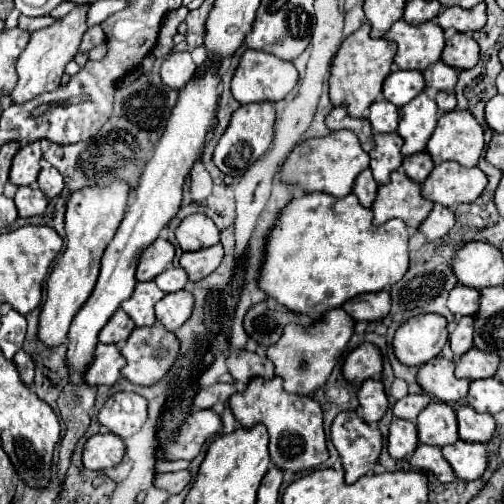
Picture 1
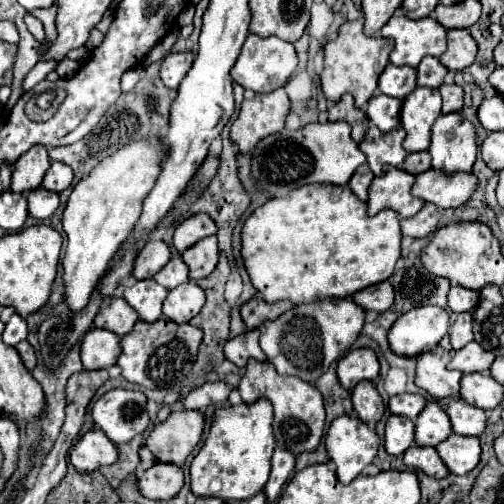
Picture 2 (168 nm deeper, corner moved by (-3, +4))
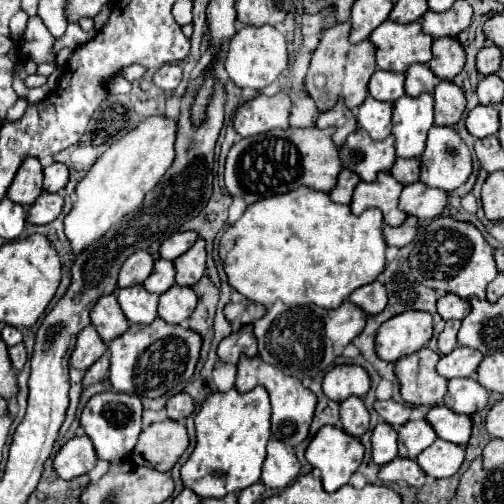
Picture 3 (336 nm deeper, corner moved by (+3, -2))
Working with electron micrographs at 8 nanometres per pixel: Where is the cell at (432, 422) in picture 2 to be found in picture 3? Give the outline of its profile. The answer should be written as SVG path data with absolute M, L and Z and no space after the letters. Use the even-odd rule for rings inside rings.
M426 419L408 421L398 431L398 453L402 457L416 459L434 441L436 441L436 431L432 431L432 425L428 425Z

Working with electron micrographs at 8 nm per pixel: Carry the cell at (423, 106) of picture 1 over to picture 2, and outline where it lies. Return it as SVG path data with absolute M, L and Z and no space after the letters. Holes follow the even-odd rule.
M416 87L402 103L402 129L406 131L404 149L408 153L428 151L430 129L440 115L440 91L430 87Z

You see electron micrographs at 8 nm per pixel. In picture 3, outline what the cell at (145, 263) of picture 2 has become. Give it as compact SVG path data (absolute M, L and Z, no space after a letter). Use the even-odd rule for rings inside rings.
M136 251L132 253L126 263L122 265L120 277L118 277L118 287L134 287L134 285L142 285L148 275L154 269L154 259L148 251Z

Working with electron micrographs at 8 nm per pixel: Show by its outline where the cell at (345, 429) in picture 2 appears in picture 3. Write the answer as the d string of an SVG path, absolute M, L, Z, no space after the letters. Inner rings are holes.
M324 425L306 449L306 459L322 473L326 491L336 491L348 483L364 459L364 445L360 439L348 435L344 429Z

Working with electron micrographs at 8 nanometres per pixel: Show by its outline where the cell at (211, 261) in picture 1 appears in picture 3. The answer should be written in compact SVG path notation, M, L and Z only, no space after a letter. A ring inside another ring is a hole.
M198 239L192 249L188 249L184 255L174 259L176 267L176 283L178 285L196 285L206 269L206 247L204 239Z

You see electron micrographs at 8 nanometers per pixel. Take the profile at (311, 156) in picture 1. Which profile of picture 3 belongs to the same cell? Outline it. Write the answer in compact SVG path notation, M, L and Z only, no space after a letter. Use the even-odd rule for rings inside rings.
M276 129L264 135L240 139L232 145L226 157L226 189L232 197L242 197L246 203L256 203L260 199L268 199L274 195L282 195L288 191L298 189L300 185L312 187L316 191L330 193L336 183L338 175L344 169L340 159L340 149L332 141L334 129Z

